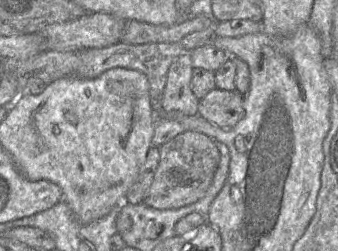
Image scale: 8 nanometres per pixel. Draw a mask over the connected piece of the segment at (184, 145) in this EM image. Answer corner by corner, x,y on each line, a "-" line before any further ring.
186,130
159,147
160,161
143,203
160,210
178,209
202,198
214,177
220,153
215,140
201,132

